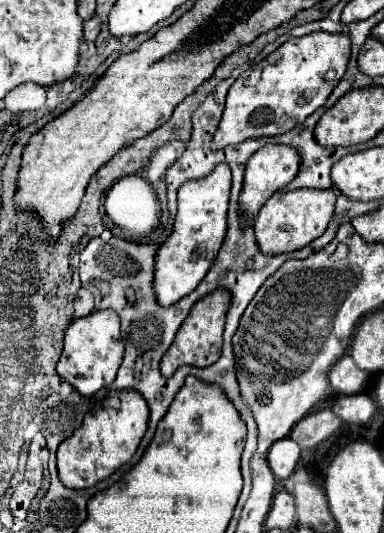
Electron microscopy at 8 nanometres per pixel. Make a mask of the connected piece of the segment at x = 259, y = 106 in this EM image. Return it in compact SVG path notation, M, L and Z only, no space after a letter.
M314 32L314 34L302 36L302 38L290 38L288 42L284 42L278 50L268 54L262 62L258 62L256 66L242 72L240 78L230 86L222 120L214 132L212 152L224 150L228 146L236 146L250 138L280 136L280 134L290 132L294 126L302 124L312 112L316 112L320 106L324 106L332 88L336 86L336 82L326 82L324 74L328 74L332 70L334 74L338 74L338 80L342 80L342 76L346 72L348 58L350 58L350 40L346 38L346 34Z

